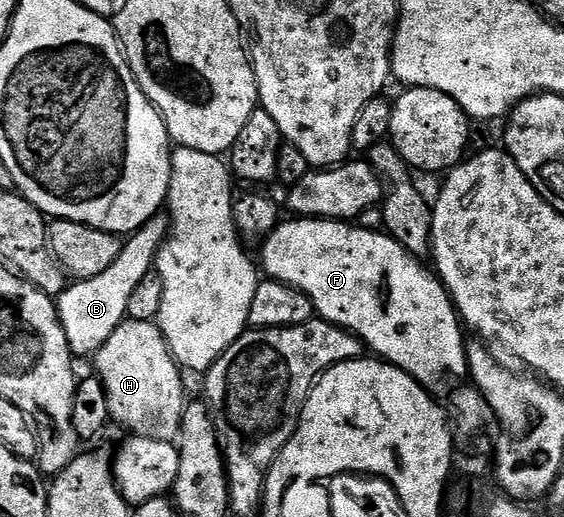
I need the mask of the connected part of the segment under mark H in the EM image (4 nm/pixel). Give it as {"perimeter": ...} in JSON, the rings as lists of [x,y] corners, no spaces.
{"perimeter":[[[126,318],[98,349],[95,362],[95,375],[105,387],[109,414],[114,424],[122,423],[126,432],[145,435],[148,439],[173,441],[178,438],[181,418],[187,406],[185,383],[181,380],[183,371],[173,360],[156,322]]]}

